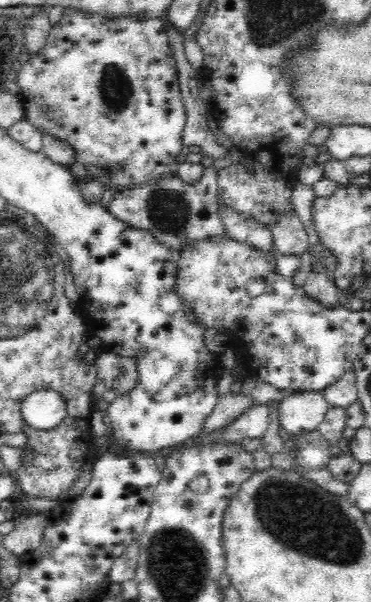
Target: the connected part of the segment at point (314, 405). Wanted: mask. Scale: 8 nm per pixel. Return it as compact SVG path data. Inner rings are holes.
M323 391L297 392L283 397L277 406L282 433L298 436L317 430L329 407Z

